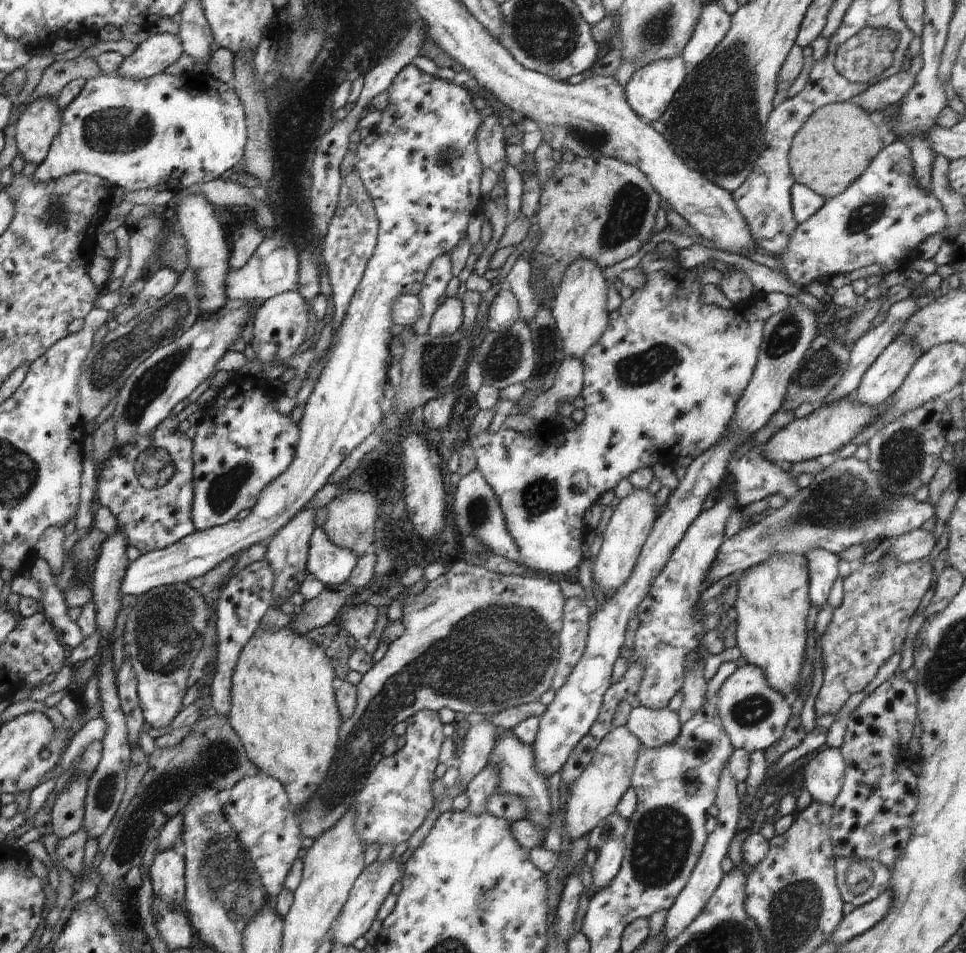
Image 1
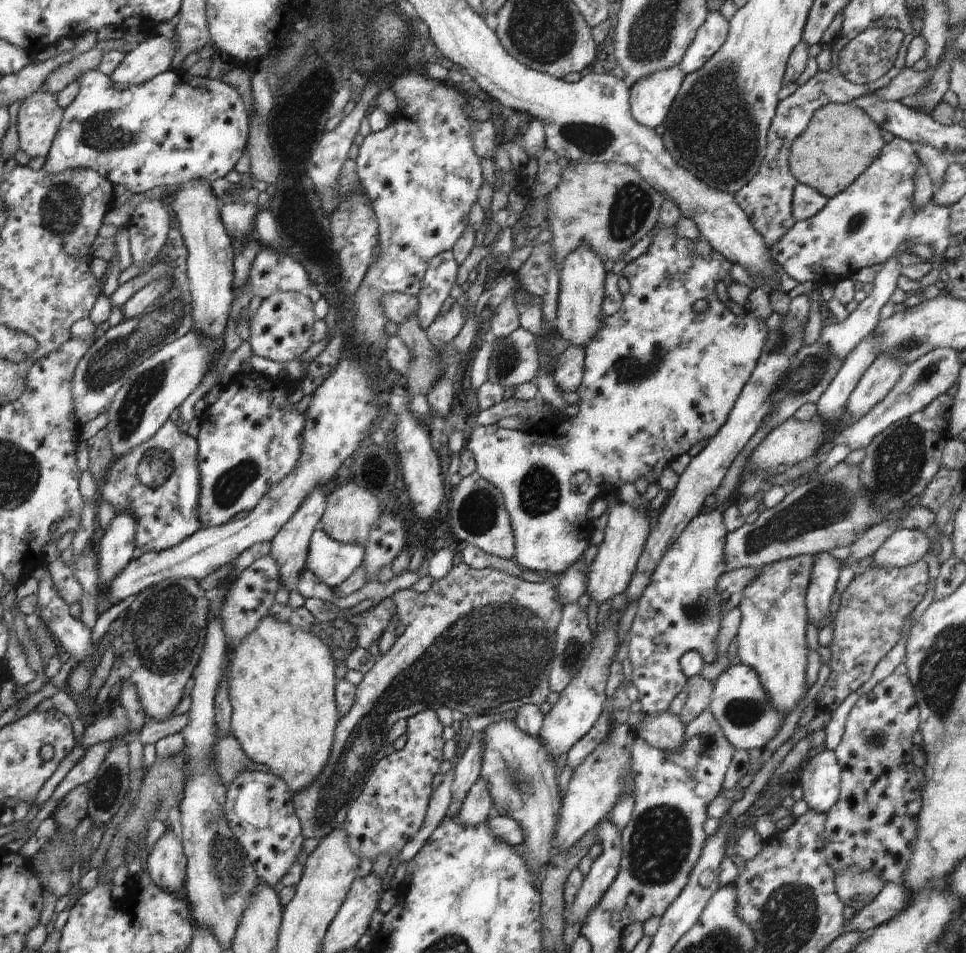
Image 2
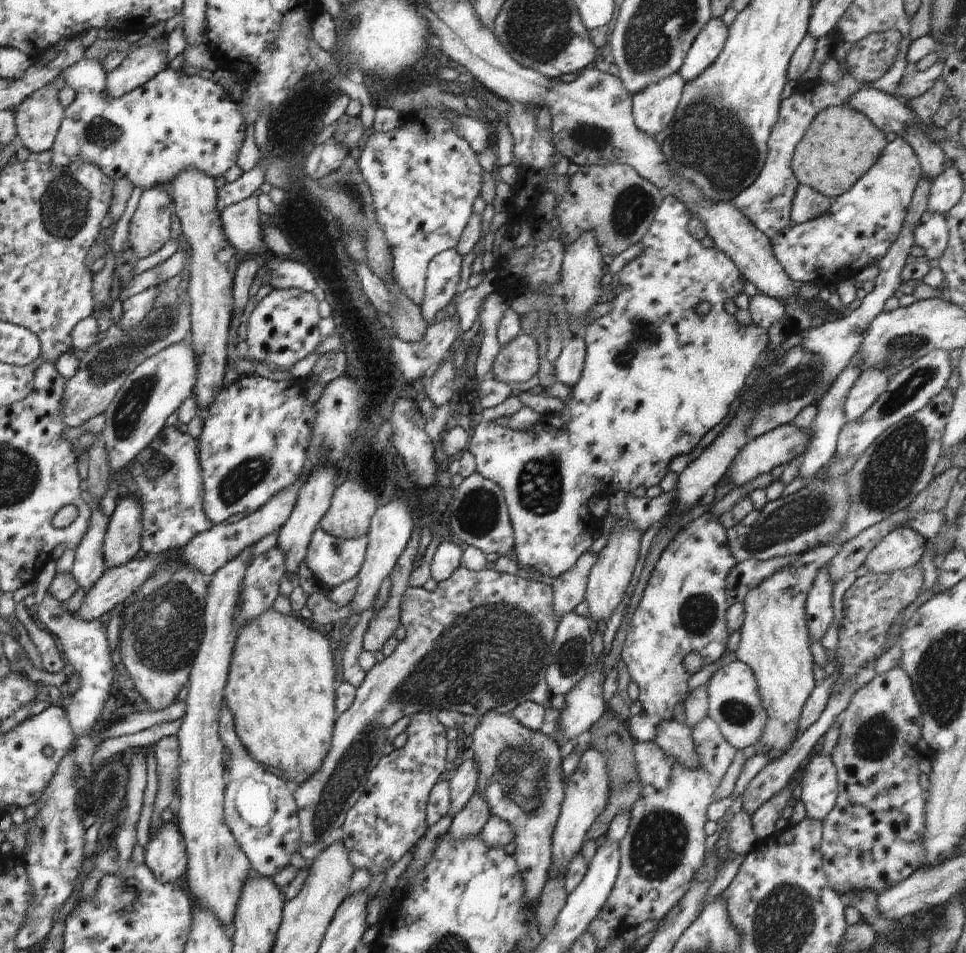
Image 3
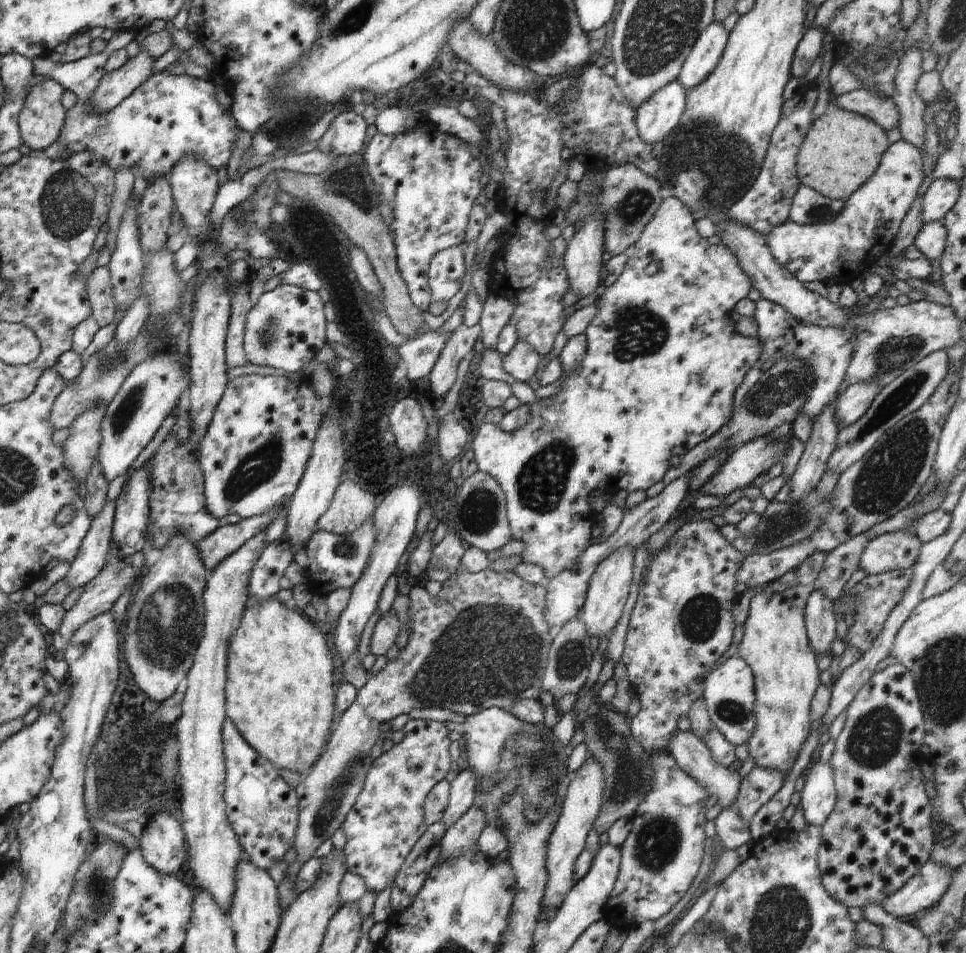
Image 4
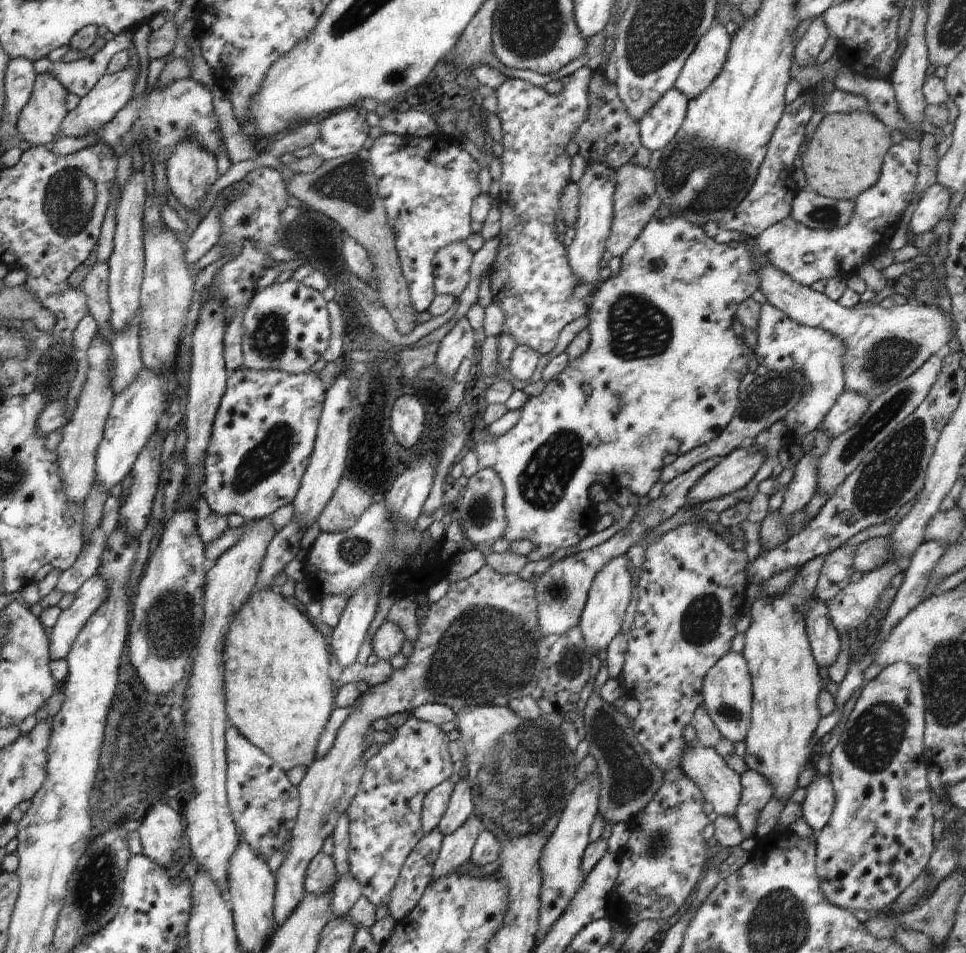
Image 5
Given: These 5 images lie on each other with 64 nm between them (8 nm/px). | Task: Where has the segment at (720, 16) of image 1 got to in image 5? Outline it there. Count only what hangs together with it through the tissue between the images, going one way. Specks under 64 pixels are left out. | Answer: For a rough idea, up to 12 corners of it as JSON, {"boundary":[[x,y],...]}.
{"boundary":[[718,23],[700,38],[675,84],[700,96],[726,62],[731,35]]}

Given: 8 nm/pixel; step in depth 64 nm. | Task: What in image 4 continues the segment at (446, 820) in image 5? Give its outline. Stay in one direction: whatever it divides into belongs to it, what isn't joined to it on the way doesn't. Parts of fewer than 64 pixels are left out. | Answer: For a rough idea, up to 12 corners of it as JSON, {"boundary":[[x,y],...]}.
{"boundary":[[470,768],[450,782],[442,822],[446,831],[474,802],[476,780]]}

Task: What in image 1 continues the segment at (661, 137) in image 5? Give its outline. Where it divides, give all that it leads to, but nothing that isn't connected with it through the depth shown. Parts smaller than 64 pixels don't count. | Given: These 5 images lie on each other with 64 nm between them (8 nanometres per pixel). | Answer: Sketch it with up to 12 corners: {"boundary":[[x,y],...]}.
{"boundary":[[681,60],[636,70],[626,101],[646,123],[660,119],[684,82]]}

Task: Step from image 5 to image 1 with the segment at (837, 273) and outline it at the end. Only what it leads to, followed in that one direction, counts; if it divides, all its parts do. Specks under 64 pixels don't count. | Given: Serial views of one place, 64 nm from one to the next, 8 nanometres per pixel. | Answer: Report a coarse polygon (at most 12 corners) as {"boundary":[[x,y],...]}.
{"boundary":[[900,139],[797,224],[778,255],[800,288],[950,241]]}

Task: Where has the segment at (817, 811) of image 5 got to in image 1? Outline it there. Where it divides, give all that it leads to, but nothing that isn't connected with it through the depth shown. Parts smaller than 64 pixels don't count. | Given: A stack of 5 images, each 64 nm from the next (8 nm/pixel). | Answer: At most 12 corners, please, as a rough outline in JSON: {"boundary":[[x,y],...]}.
{"boundary":[[838,748],[818,752],[804,773],[811,800],[834,805],[844,781]]}

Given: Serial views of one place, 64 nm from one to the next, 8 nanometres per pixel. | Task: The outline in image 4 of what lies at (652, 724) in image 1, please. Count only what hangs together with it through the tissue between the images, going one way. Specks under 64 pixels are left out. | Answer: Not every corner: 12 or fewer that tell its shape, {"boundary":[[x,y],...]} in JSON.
{"boundary":[[690,730],[668,752],[724,809],[735,804],[738,772],[720,766]]}

